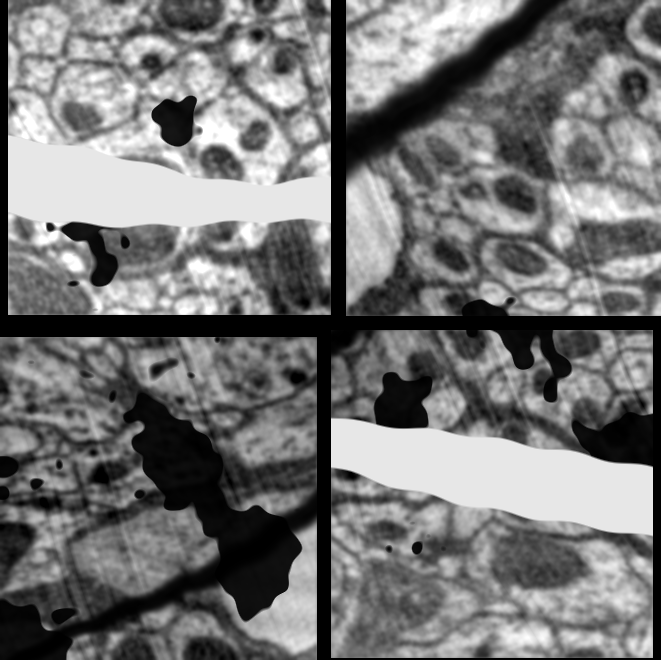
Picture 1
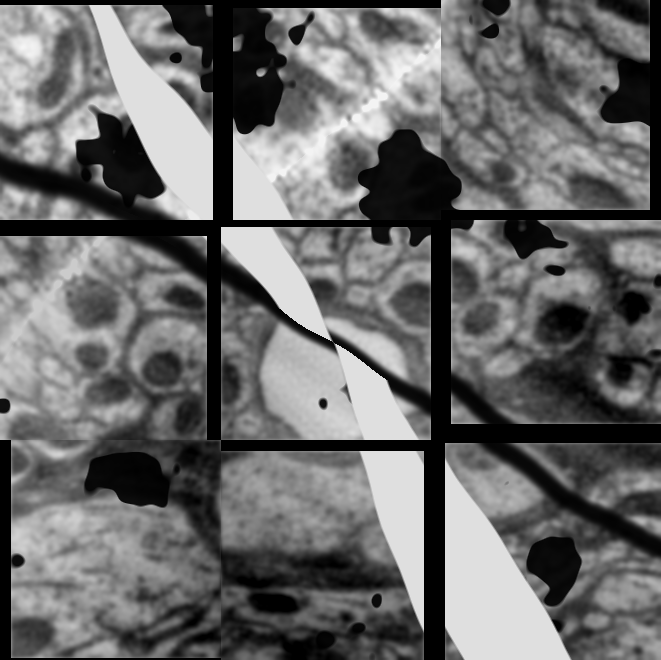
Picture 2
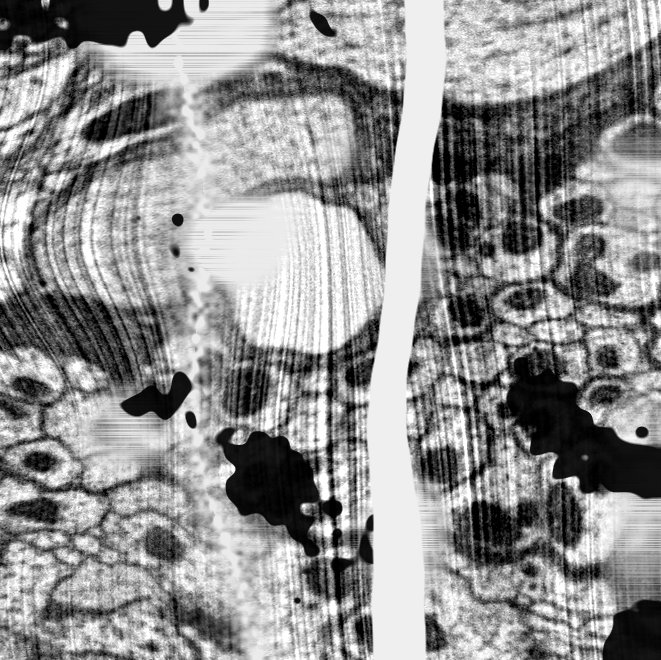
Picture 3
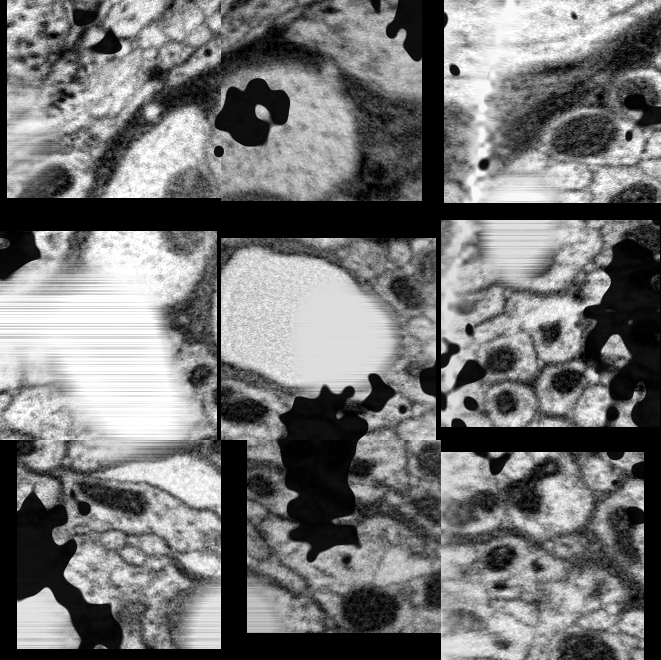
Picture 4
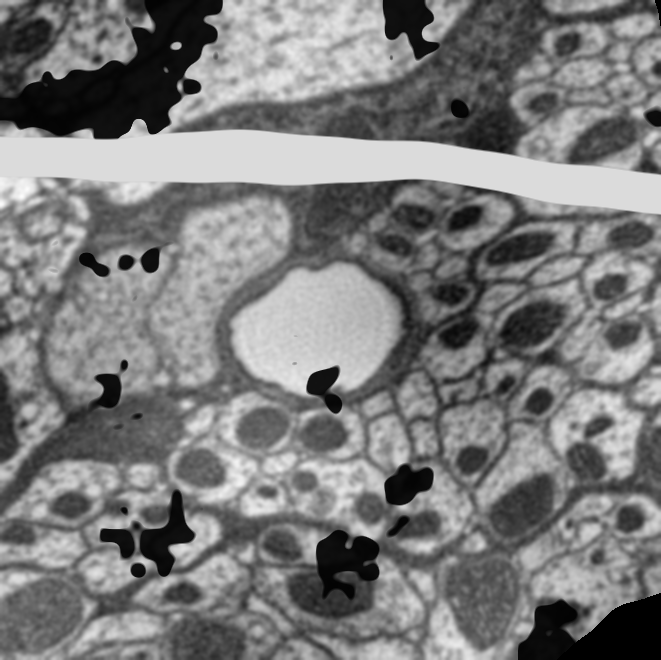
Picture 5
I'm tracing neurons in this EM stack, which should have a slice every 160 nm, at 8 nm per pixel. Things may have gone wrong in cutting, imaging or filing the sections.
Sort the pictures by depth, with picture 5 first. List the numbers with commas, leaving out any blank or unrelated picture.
5, 1, 3, 2, 4

